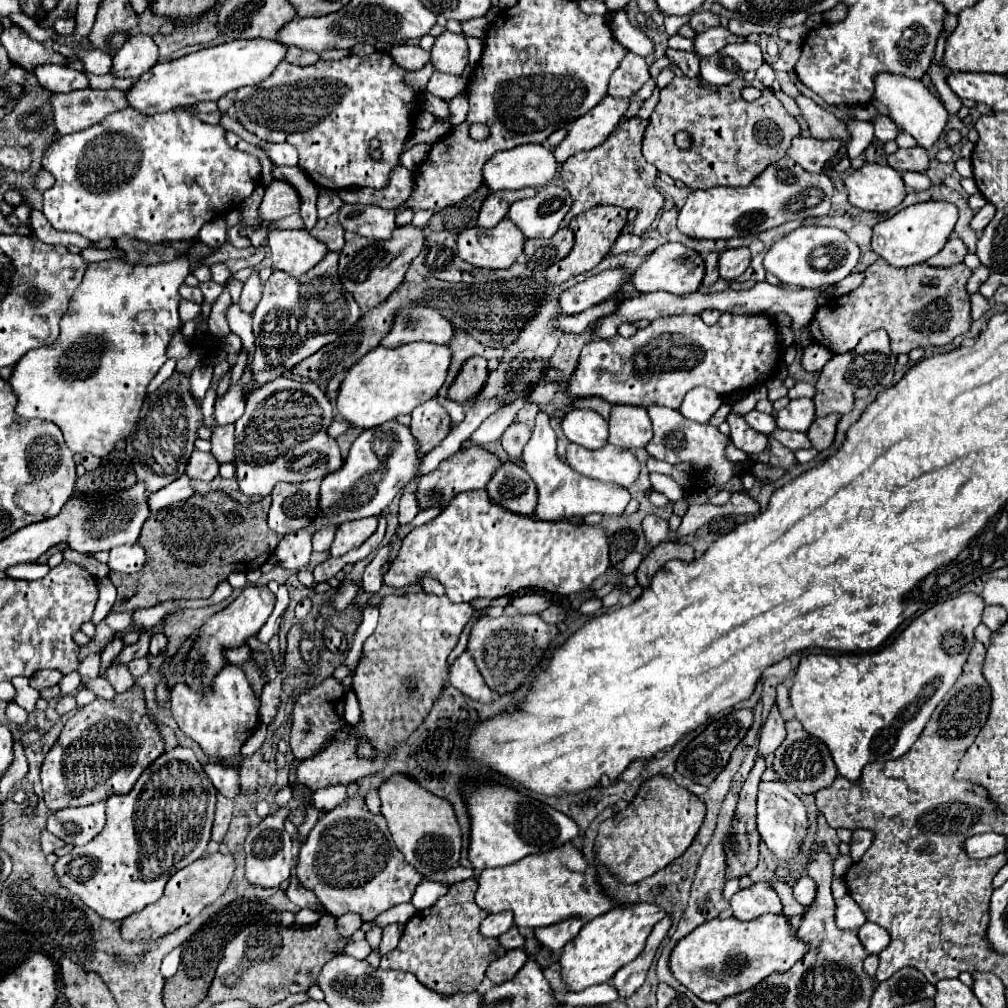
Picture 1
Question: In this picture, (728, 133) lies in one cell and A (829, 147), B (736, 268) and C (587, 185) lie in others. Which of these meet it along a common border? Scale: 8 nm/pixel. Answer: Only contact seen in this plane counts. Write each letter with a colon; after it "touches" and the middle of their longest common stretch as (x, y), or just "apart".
A: touches (791, 142)
B: apart
C: touches (642, 149)

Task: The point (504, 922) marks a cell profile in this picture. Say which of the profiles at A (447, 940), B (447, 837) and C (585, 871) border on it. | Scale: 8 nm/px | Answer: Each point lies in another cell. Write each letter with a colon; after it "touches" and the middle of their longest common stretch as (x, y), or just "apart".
A: touches (482, 933)
B: apart
C: touches (504, 911)

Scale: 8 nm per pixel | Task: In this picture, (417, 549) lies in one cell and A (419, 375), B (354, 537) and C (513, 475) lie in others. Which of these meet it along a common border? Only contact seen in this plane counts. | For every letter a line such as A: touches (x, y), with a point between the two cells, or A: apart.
A: apart
B: apart
C: touches (504, 507)

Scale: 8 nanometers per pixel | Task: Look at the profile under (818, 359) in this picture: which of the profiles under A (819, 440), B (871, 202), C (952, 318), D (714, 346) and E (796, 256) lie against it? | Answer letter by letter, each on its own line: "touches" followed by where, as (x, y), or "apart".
A: apart
B: apart
C: touches (824, 346)
D: apart
E: apart

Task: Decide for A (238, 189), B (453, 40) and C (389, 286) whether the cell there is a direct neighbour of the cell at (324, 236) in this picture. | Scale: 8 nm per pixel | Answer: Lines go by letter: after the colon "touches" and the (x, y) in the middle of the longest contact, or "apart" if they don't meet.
A: apart
B: apart
C: touches (344, 241)

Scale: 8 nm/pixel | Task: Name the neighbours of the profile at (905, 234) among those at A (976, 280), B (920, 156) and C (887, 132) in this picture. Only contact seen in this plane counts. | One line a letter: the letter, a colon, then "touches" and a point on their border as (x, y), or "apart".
A: apart
B: apart
C: apart

